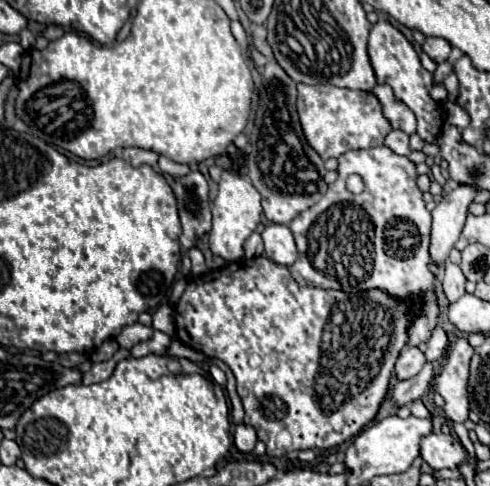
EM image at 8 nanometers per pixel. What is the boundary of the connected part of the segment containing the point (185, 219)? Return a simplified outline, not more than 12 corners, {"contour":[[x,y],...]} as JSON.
{"contour":[[199,171],[171,187],[191,249],[211,231],[209,185]]}

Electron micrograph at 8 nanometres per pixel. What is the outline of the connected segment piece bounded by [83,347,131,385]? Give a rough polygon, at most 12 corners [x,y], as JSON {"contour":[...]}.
{"contour":[[129,349],[115,351],[109,361],[93,363],[83,375],[83,383],[109,379],[115,365],[131,355]]}

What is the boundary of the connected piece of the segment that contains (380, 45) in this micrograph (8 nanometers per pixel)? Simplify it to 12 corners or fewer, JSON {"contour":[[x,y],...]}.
{"contour":[[389,21],[369,35],[377,83],[417,117],[417,135],[435,143],[443,109],[433,75]]}

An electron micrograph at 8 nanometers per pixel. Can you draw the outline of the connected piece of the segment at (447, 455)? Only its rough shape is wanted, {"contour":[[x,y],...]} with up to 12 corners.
{"contour":[[429,433],[421,457],[433,469],[455,469],[467,459],[457,435]]}

